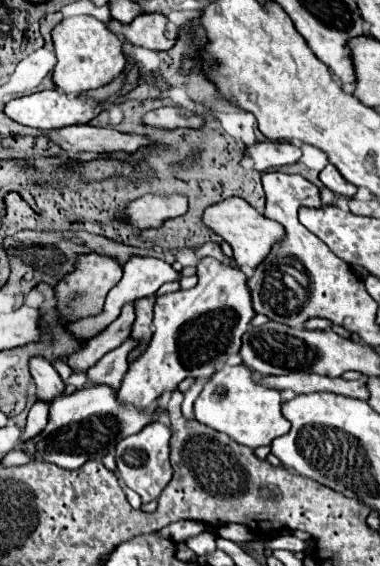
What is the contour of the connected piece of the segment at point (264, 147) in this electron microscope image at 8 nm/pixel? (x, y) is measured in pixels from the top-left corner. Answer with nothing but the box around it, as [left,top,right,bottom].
[246,142,302,172]

